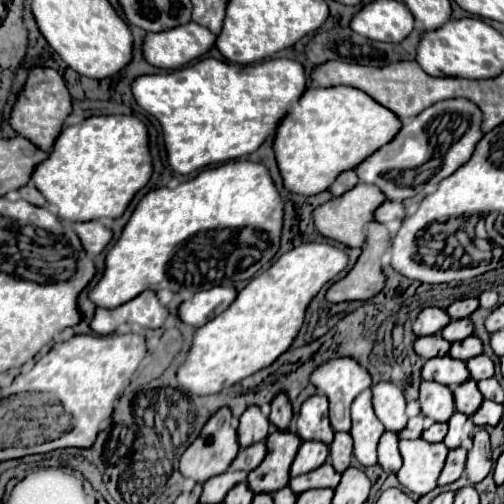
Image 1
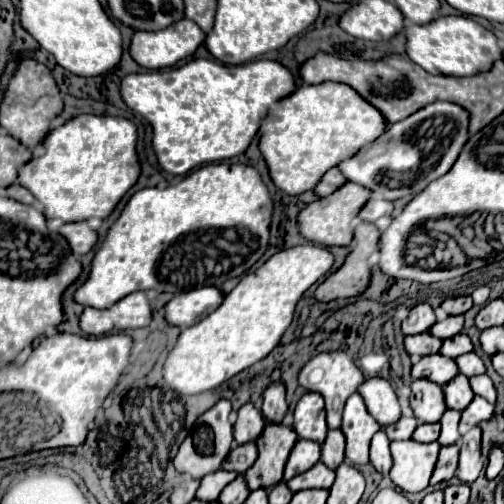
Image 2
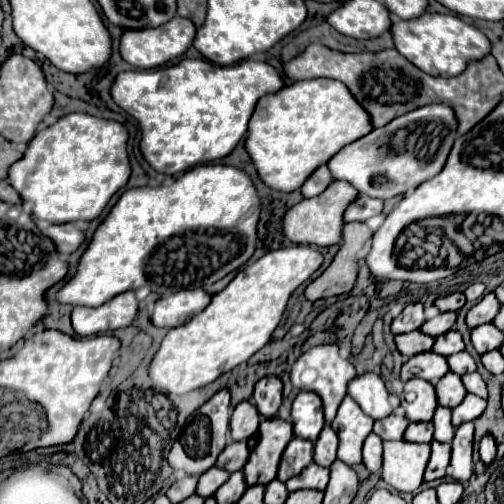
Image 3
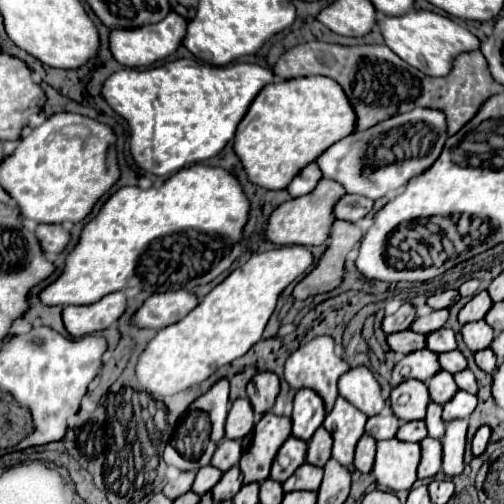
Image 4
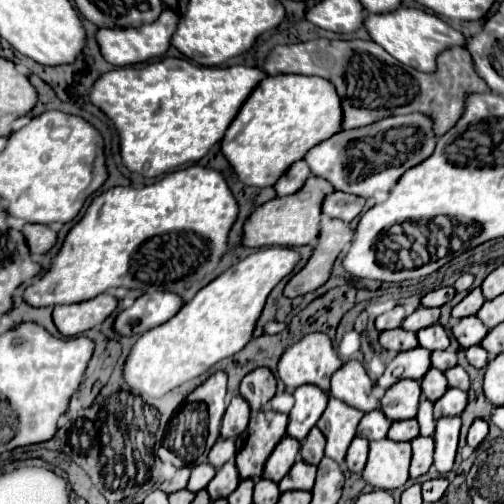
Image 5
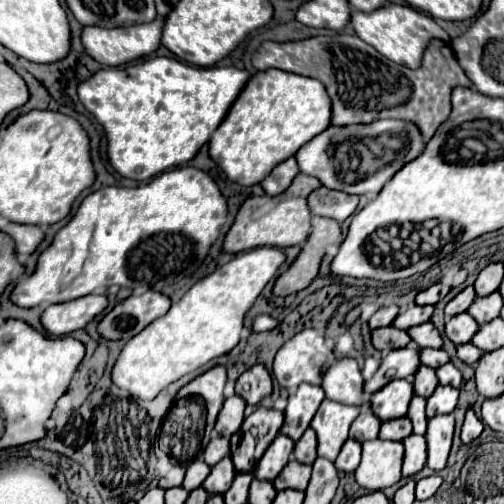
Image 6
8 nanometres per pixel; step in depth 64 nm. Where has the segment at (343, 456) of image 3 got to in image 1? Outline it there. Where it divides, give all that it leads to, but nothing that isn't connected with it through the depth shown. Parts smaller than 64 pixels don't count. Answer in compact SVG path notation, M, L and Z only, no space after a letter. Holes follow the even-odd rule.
M364 390L364 392L360 392L360 396L356 396L356 400L352 402L352 408L350 408L350 416L352 416L350 434L354 440L352 458L356 462L360 462L362 466L376 464L376 444L384 432L384 426L376 418L370 400L372 400L370 390Z

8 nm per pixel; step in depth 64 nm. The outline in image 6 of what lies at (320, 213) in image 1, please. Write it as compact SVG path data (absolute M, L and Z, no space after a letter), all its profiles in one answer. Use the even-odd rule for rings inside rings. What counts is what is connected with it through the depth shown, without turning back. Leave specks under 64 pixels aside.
M298 174L296 180L292 180L290 188L286 188L280 196L250 196L242 202L238 216L234 218L230 230L224 236L222 252L236 254L242 250L252 250L258 246L274 246L274 248L286 248L302 244L310 232L310 210L306 206L306 196L318 188L320 182L312 176Z

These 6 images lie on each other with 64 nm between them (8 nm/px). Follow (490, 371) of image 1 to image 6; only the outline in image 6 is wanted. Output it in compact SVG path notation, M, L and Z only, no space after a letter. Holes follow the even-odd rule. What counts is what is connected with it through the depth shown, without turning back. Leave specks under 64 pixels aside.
M420 348L420 362L430 366L430 368L436 368L440 364L446 364L448 362L448 354L444 350L434 350L434 348Z

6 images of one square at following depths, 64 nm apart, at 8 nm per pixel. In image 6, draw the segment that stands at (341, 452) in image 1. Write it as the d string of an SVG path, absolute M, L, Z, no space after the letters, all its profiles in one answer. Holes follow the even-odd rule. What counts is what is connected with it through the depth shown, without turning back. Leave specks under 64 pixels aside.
M308 428L304 432L304 436L296 442L296 448L292 452L294 460L302 462L302 464L312 464L316 458L316 434L312 428Z

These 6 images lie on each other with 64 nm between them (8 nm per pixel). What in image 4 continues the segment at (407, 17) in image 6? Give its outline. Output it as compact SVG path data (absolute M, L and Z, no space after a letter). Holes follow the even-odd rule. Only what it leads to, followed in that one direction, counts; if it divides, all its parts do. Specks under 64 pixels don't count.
M410 10L398 18L380 14L376 26L384 38L384 44L392 52L396 52L400 58L406 60L406 64L418 68L428 76L446 76L450 72L450 62L456 54L466 50L478 50L480 44L480 40L460 24L452 22L446 16L424 12L424 10Z

